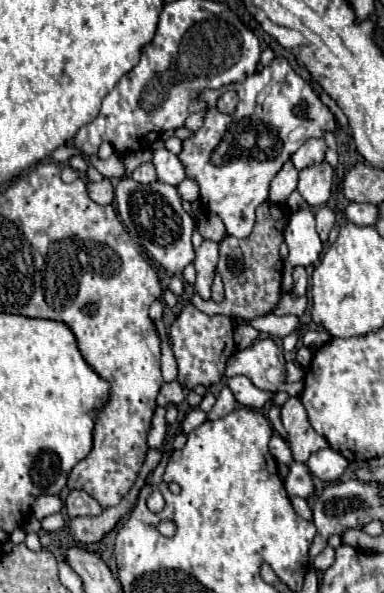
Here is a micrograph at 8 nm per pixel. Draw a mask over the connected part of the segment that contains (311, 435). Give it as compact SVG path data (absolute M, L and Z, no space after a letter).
M290 397L282 405L282 423L288 433L288 445L296 461L306 463L314 451L328 447L326 439L322 439L322 435L318 435L308 423L306 409L298 397Z

